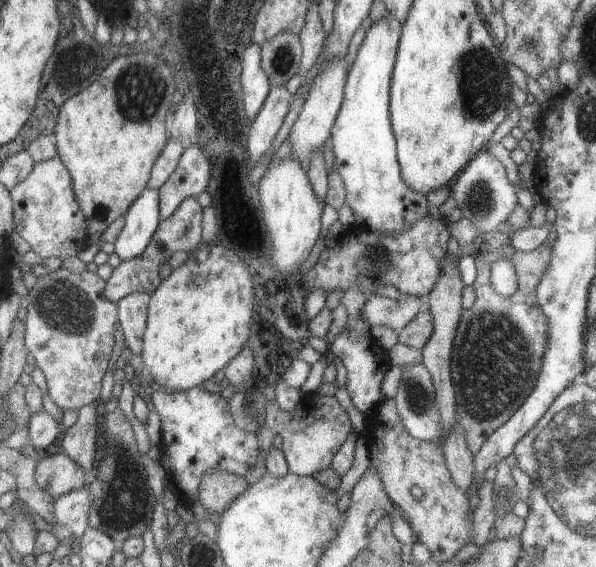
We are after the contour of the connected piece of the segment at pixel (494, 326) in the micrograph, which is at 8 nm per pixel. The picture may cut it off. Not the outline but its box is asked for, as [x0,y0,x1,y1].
[450,240,552,455]

